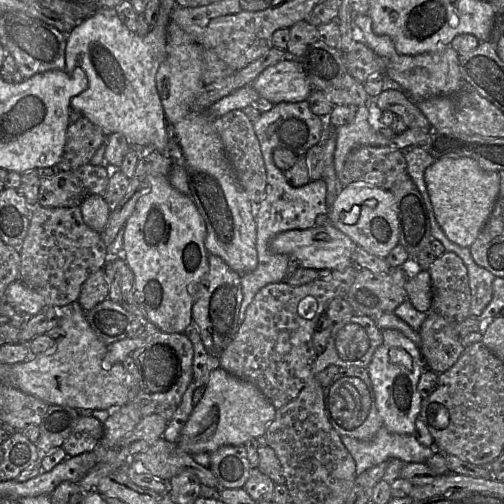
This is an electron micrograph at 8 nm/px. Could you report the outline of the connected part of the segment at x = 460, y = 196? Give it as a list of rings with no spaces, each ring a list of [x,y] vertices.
[[[442,158],[425,170],[424,180],[438,224],[452,242],[469,248],[494,208],[500,189],[499,173],[482,169],[472,158]]]

